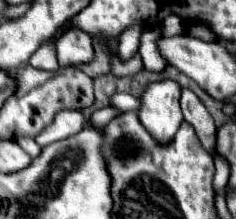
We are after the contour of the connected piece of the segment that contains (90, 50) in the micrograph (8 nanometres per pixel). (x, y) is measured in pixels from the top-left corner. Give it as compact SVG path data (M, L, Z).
M71 28L57 40L57 60L59 66L83 66L93 62L95 48L91 36L81 30Z

